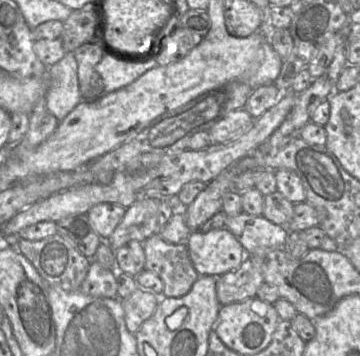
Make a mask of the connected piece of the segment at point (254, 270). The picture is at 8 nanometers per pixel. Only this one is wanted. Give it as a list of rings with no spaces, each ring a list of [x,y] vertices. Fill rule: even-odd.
[[[245,256],[240,266],[216,279],[216,296],[221,305],[241,302],[256,296],[264,283],[260,270]]]

